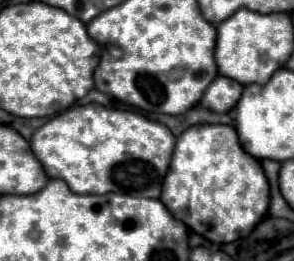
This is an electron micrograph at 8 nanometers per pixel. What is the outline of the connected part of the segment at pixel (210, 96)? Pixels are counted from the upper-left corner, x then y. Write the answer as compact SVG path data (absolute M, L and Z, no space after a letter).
M218 76L208 86L208 90L204 92L204 96L200 100L200 106L204 106L206 110L222 114L222 112L228 112L228 110L234 108L240 94L242 94L242 84L238 84L232 78Z

